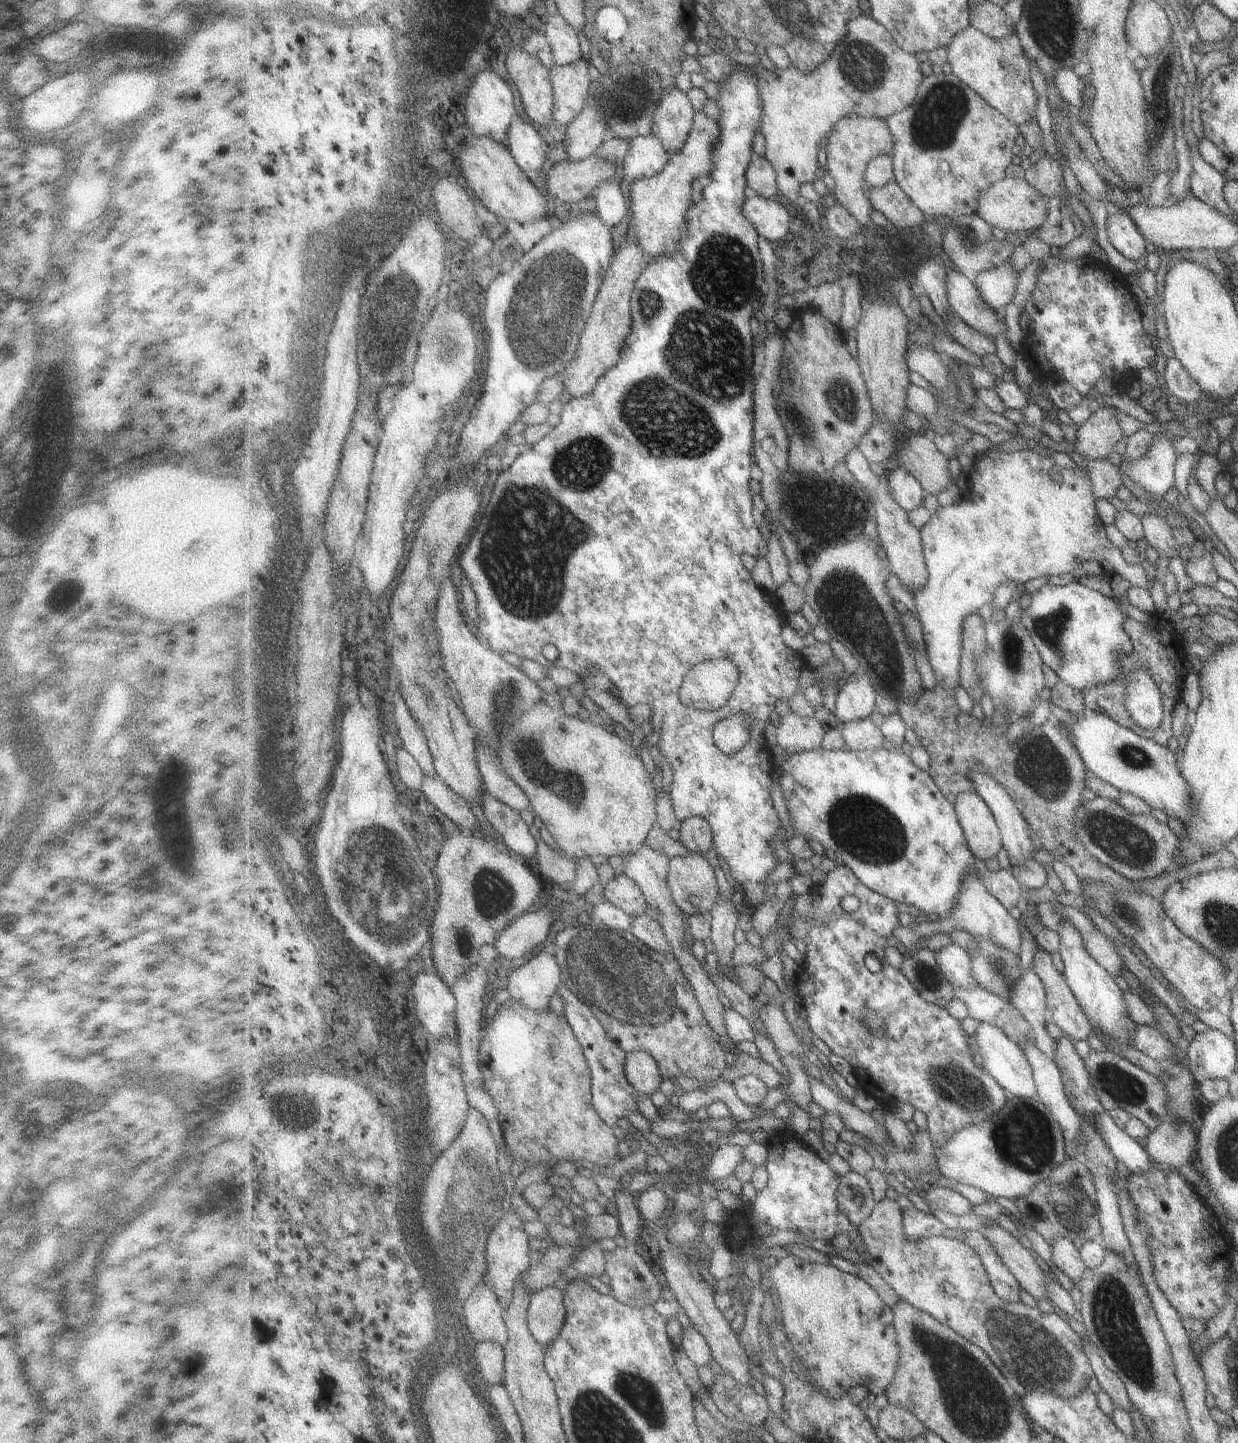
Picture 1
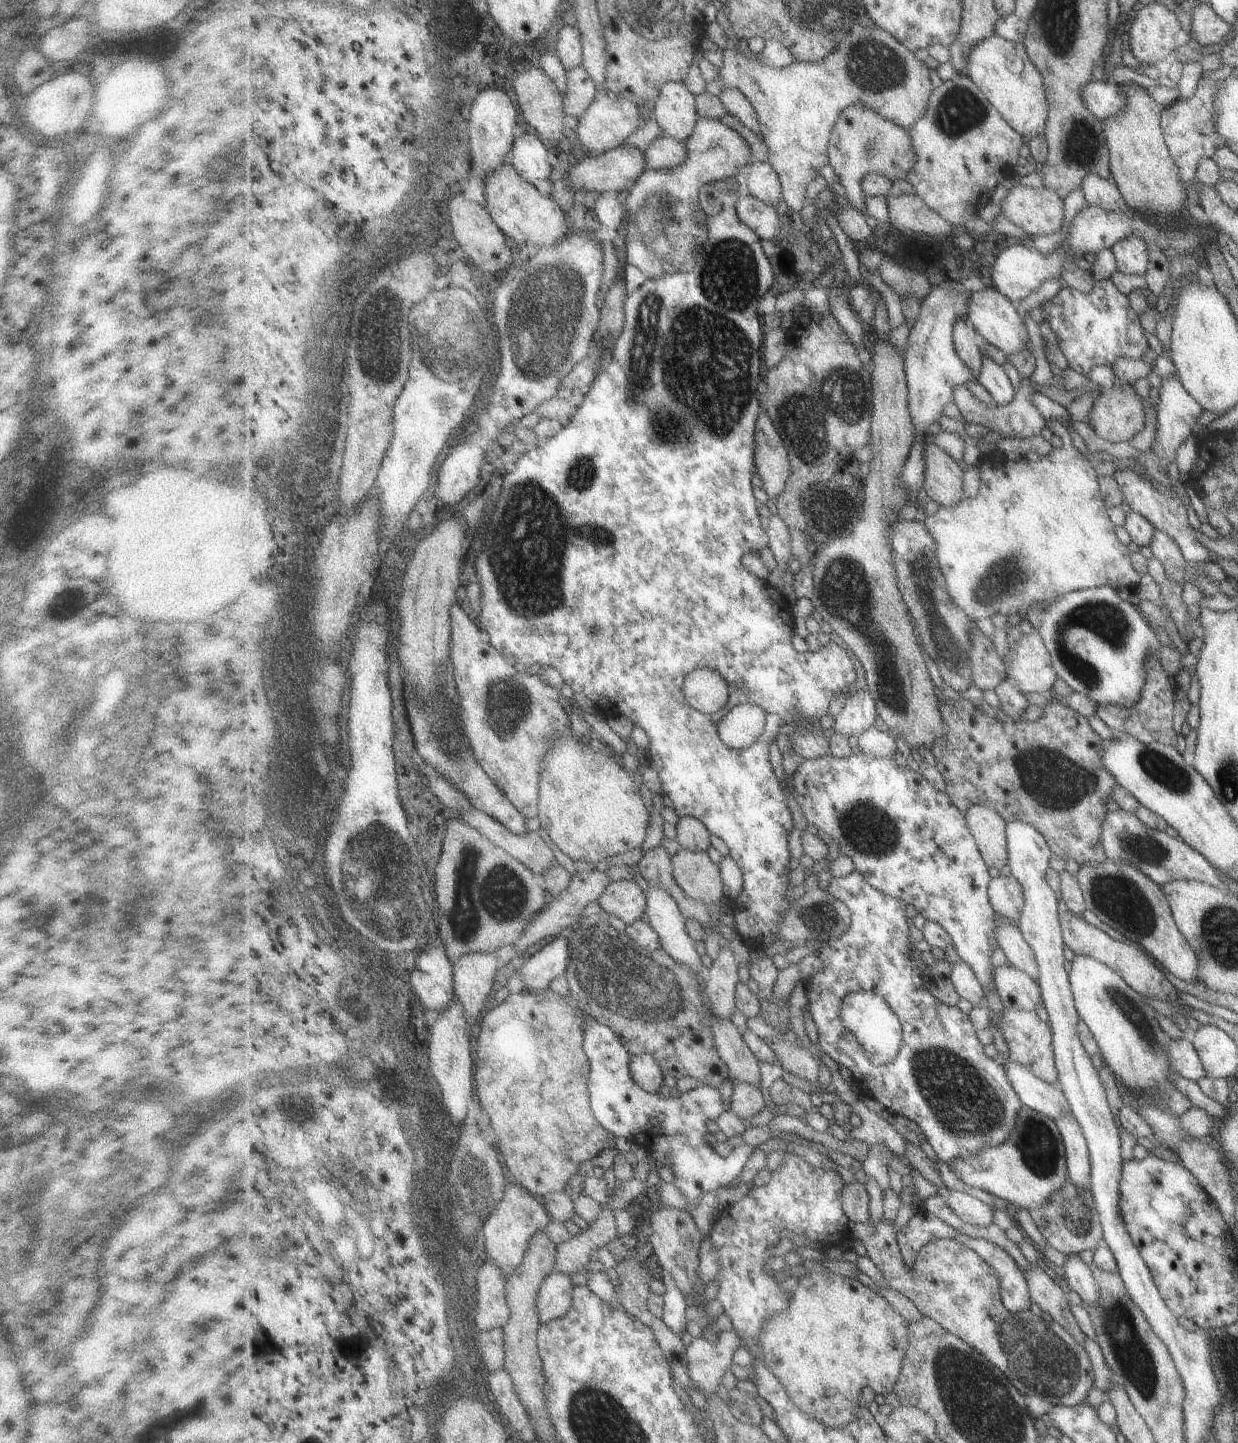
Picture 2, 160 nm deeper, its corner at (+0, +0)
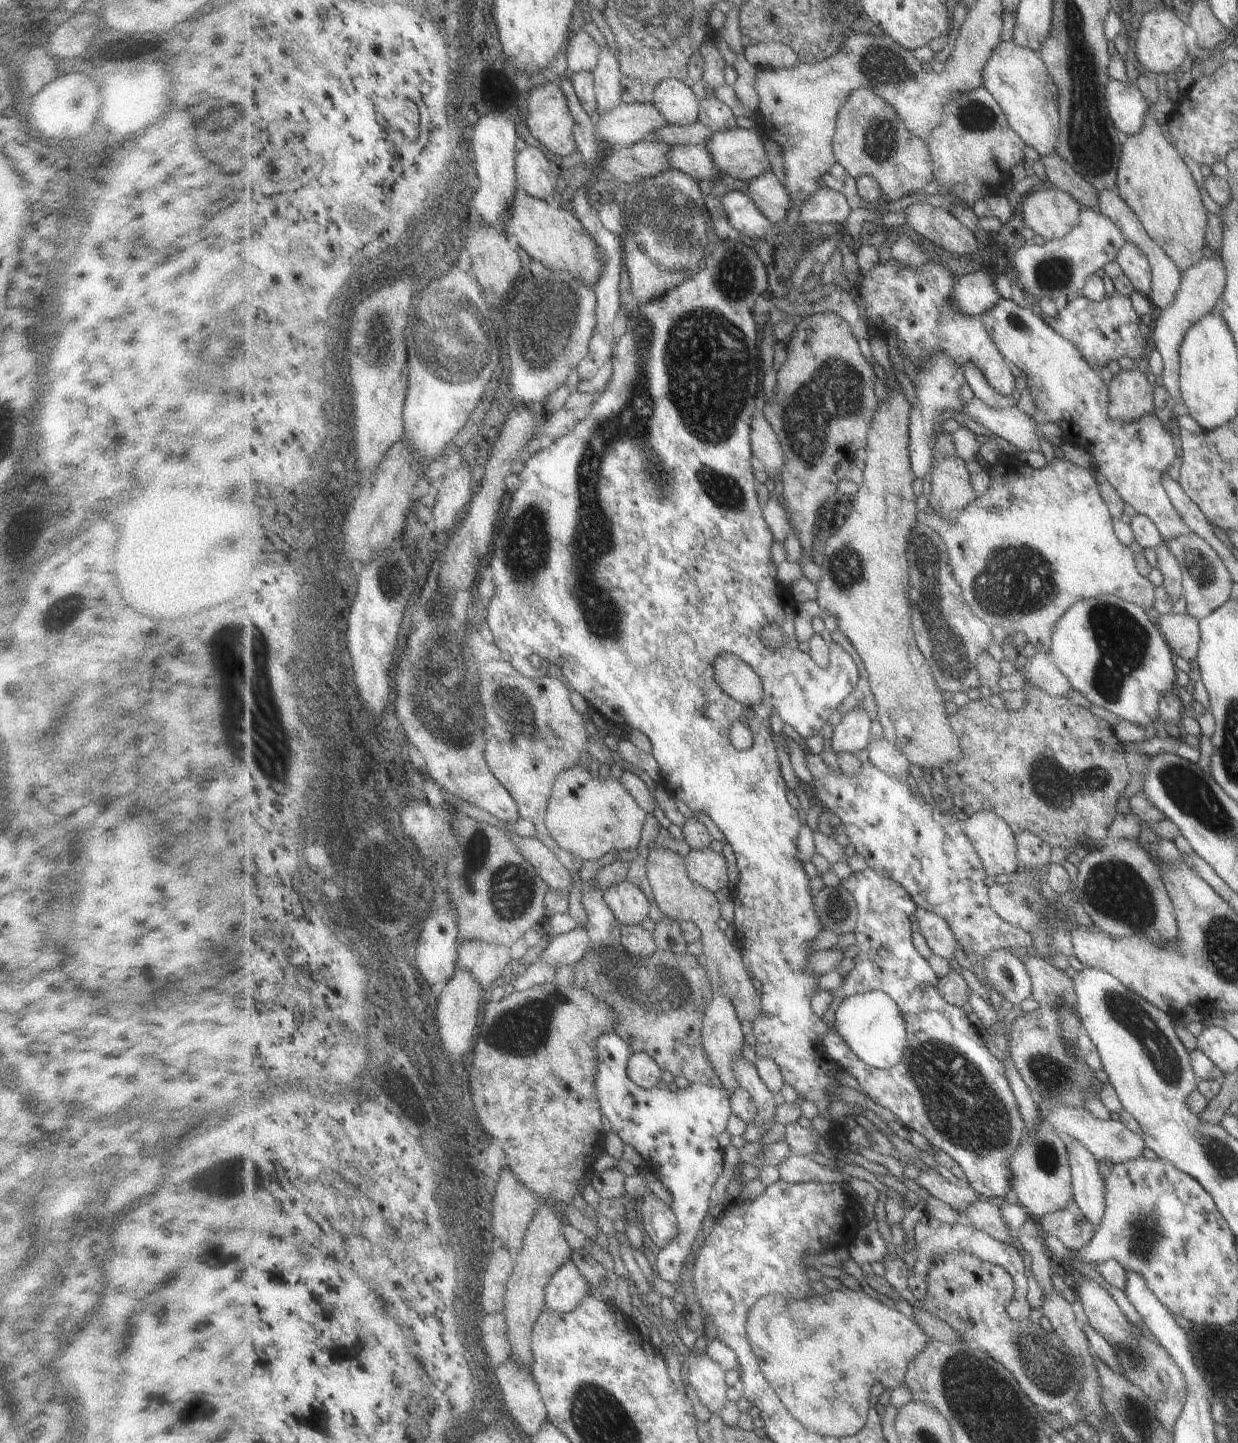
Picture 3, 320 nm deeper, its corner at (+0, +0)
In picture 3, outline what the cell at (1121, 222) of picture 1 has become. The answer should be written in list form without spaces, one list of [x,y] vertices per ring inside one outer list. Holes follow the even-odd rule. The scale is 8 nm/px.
[[[1126,243],[1117,254],[1114,265],[1120,267],[1133,287],[1144,296],[1149,292],[1150,273],[1145,254],[1132,243]]]

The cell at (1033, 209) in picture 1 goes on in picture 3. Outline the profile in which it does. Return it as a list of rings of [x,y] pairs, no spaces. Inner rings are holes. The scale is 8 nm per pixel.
[[[1058,188],[1039,191],[1032,189],[1022,198],[1021,207],[1019,212],[1023,216],[1026,227],[1034,234],[1040,235],[1045,242],[1067,236],[1079,224],[1082,208],[1071,194]]]

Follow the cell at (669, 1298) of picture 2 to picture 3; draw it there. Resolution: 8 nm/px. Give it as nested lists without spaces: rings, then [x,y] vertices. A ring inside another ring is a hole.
[[[607,1032],[603,1034],[600,1038],[597,1038],[596,1046],[596,1054],[598,1056],[598,1064],[597,1064],[597,1075],[596,1075],[596,1090],[597,1090],[597,1100],[600,1102],[600,1109],[605,1112],[605,1118],[609,1119],[609,1122],[612,1125],[611,1130],[616,1133],[625,1144],[631,1145],[634,1149],[636,1149],[641,1157],[644,1159],[644,1165],[653,1170],[654,1174],[661,1176],[662,1184],[667,1187],[672,1195],[672,1208],[677,1216],[679,1223],[679,1232],[677,1235],[665,1248],[661,1249],[658,1252],[658,1257],[655,1260],[655,1274],[657,1274],[663,1280],[670,1282],[675,1285],[677,1277],[683,1272],[683,1268],[688,1260],[688,1256],[692,1253],[692,1248],[694,1246],[694,1242],[696,1238],[701,1234],[701,1229],[703,1226],[703,1220],[705,1220],[705,1216],[707,1216],[707,1212],[709,1212],[709,1194],[711,1194],[711,1190],[713,1190],[713,1186],[716,1185],[717,1178],[725,1171],[725,1164],[723,1164],[723,1146],[719,1144],[719,1134],[723,1134],[726,1132],[728,1121],[732,1118],[732,1106],[730,1101],[731,1092],[729,1092],[724,1087],[713,1087],[706,1086],[702,1083],[691,1083],[688,1088],[679,1089],[676,1092],[671,1092],[671,1090],[659,1090],[656,1091],[654,1089],[645,1089],[639,1087],[631,1078],[629,1078],[628,1074],[628,1062],[631,1059],[631,1056],[634,1054],[632,1049],[629,1047],[629,1044],[625,1042],[623,1038],[620,1038],[615,1032]]]

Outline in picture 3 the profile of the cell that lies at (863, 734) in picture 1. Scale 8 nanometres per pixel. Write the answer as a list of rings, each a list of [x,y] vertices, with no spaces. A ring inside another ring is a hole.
[[[884,736],[882,738],[872,738],[867,748],[870,762],[883,772],[887,772],[889,777],[903,778],[909,776],[910,761],[907,756],[893,742],[889,742]]]

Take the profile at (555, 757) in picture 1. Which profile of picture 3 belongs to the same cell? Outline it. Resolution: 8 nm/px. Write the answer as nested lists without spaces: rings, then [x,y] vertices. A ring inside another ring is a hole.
[[[575,764],[557,774],[544,819],[547,833],[559,848],[583,862],[597,861],[611,850],[635,850],[641,842],[641,832],[649,814],[625,789],[620,772],[614,771],[604,779],[600,776],[595,779],[589,768],[582,765]]]

